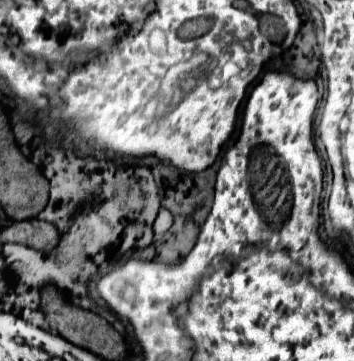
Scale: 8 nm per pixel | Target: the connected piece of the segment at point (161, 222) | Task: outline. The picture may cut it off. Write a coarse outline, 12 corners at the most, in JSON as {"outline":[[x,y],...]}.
{"outline":[[162,208],[156,222],[154,234],[166,234],[174,218],[170,210]]}

